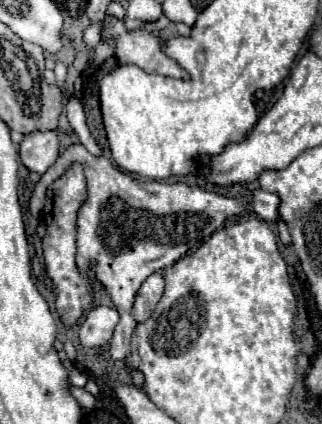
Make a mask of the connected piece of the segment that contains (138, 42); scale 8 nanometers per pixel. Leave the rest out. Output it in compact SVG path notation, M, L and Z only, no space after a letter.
M110 18L102 36L112 36L116 40L116 58L120 64L136 64L146 72L158 72L174 78L188 78L188 74L168 56L164 56L160 46L160 36L156 32L136 30L128 32L122 20Z

